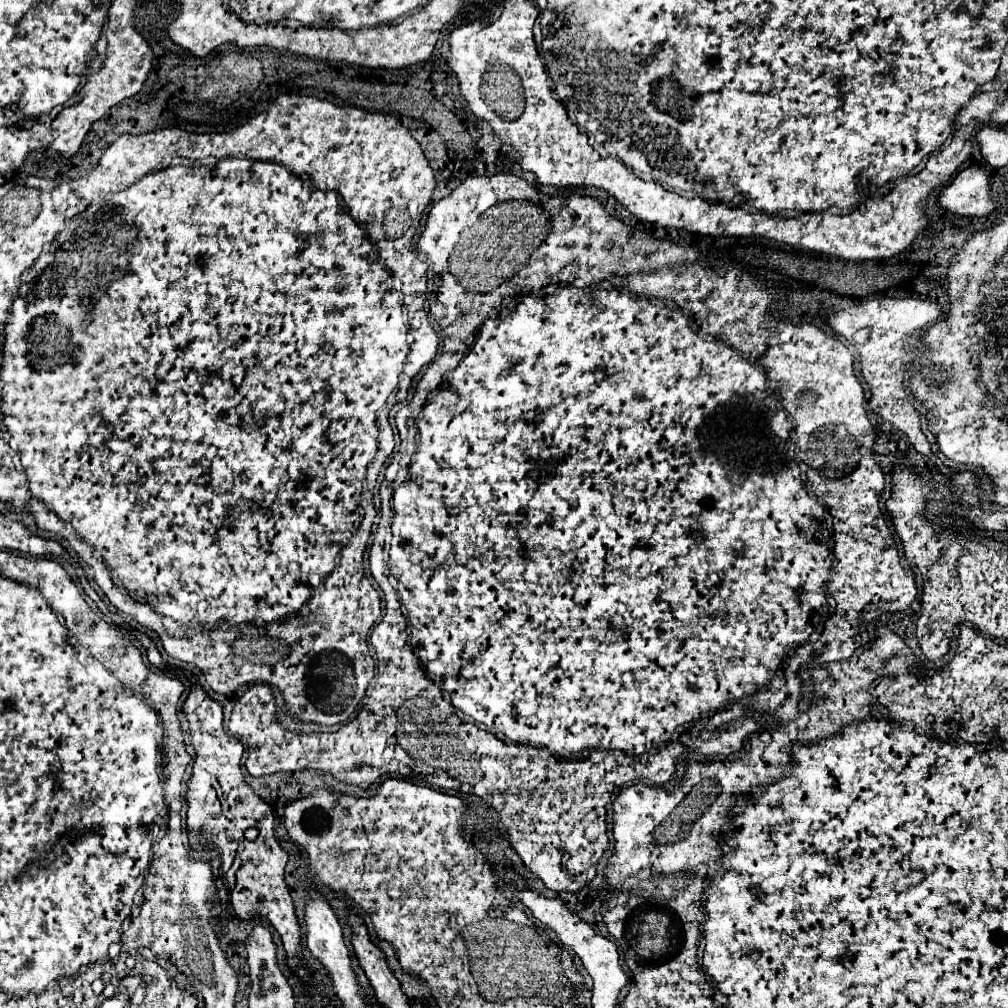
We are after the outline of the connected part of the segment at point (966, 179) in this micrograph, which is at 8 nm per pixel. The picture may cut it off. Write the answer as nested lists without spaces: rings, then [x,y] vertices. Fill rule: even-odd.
[[[978,167],[960,171],[954,181],[942,191],[940,205],[946,211],[972,217],[986,217],[998,207],[990,189],[990,179]]]

